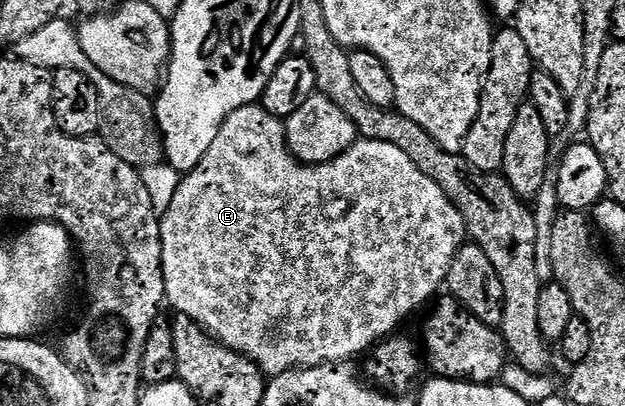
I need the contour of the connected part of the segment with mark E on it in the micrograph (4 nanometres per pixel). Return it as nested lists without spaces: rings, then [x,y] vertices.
[[[252,105],[237,109],[237,113],[233,113],[223,122],[221,133],[217,133],[213,145],[209,145],[209,153],[205,153],[205,157],[201,157],[199,164],[180,178],[177,185],[177,193],[173,193],[173,202],[169,204],[169,209],[161,212],[159,240],[161,241],[161,261],[163,262],[166,302],[168,304],[172,303],[176,307],[174,310],[178,314],[189,317],[194,323],[203,328],[204,331],[208,331],[214,339],[218,339],[220,343],[223,343],[229,349],[249,357],[259,366],[259,370],[263,372],[264,376],[270,377],[285,373],[294,367],[316,367],[322,363],[342,363],[354,360],[356,358],[354,355],[361,354],[360,356],[362,356],[364,353],[370,352],[380,341],[396,334],[400,330],[399,322],[402,319],[409,318],[422,303],[428,302],[427,304],[430,304],[440,294],[441,288],[447,282],[449,265],[453,265],[453,257],[465,242],[465,228],[461,213],[453,205],[453,201],[445,193],[445,189],[441,189],[441,185],[437,185],[437,181],[433,181],[433,177],[425,177],[425,173],[421,173],[421,169],[417,169],[417,165],[413,165],[413,161],[409,161],[409,156],[406,153],[401,153],[401,149],[397,149],[397,145],[393,145],[389,141],[373,141],[372,139],[360,137],[355,140],[355,144],[348,151],[341,153],[341,157],[337,157],[333,161],[300,163],[287,144],[287,129],[284,120],[273,117],[273,113],[269,113],[262,105]]]

